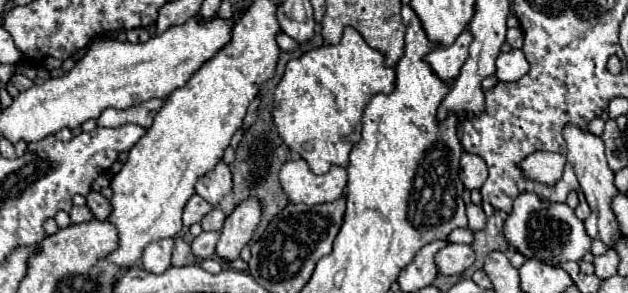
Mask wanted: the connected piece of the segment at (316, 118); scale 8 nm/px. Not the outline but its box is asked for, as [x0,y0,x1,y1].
[274,27,396,175]

